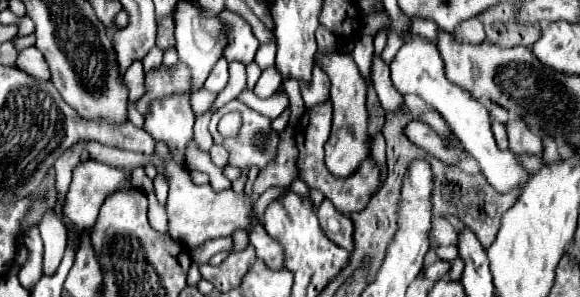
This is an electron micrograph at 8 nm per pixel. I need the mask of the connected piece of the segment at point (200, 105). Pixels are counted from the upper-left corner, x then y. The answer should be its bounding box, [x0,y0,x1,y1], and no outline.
[191,88,215,116]

